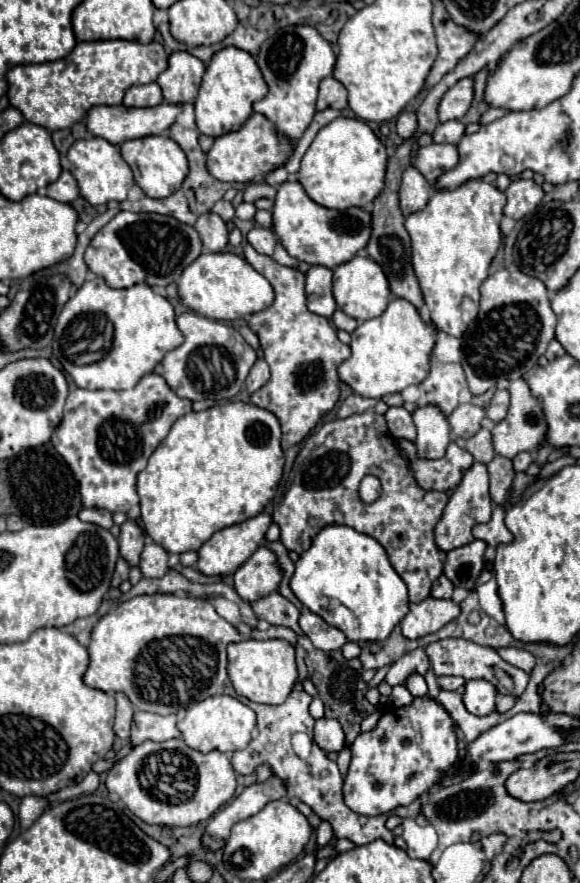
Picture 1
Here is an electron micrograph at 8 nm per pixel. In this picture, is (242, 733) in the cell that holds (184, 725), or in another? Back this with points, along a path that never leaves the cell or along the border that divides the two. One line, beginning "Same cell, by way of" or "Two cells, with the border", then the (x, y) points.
Same cell, by way of (198, 730)

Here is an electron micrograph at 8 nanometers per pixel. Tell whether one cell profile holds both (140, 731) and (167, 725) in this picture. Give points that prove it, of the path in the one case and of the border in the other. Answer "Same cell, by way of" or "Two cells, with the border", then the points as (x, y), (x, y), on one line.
Same cell, by way of (155, 731)

